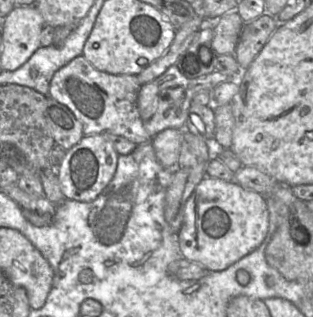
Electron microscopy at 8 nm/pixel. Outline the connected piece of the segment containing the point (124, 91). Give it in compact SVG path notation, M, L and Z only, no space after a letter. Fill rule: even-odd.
M80 55L54 73L49 97L72 111L82 124L85 136L108 131L139 145L152 139L143 125L137 106L140 88L137 75L114 75L99 71Z

